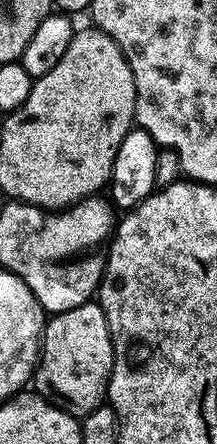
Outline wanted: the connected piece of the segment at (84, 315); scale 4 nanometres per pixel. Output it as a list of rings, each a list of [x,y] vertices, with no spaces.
[[[95,300],[51,314],[40,337],[40,360],[36,363],[34,389],[59,409],[83,415],[105,404],[112,374],[114,351],[106,315]]]

